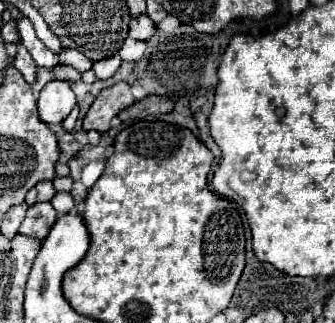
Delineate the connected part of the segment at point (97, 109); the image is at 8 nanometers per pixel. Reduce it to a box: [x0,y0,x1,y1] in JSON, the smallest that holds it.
[83,83,135,133]

